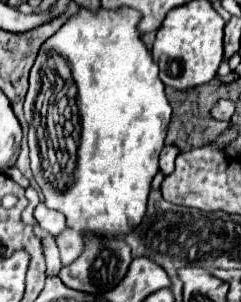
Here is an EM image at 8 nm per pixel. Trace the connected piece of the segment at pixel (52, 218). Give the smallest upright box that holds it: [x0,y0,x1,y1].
[35,202,65,236]

